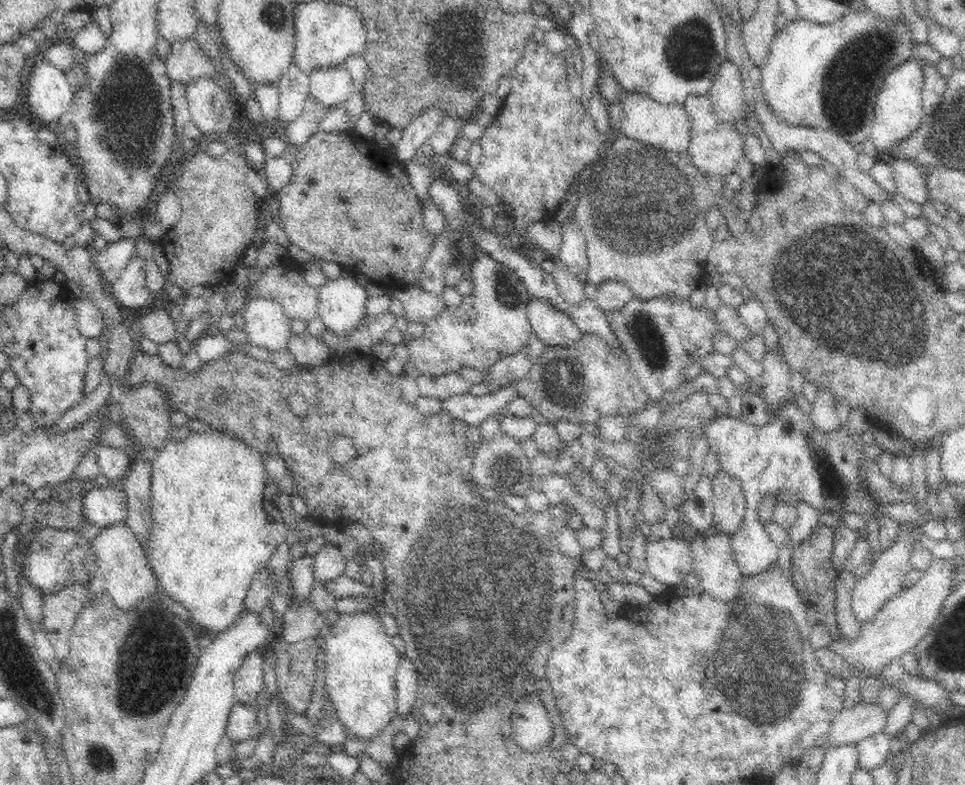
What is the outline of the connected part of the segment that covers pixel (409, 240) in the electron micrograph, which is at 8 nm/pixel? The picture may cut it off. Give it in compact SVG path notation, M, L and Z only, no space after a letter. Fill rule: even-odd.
M318 131L314 136L310 138L304 146L291 147L287 159L290 163L292 174L290 176L290 182L279 192L274 199L278 209L278 222L281 227L286 231L286 234L290 237L293 244L298 244L302 249L306 250L310 256L316 260L322 260L324 262L336 262L342 267L342 270L347 272L360 272L360 274L366 274L368 278L379 279L380 282L384 282L386 278L394 278L394 286L396 288L408 288L414 285L414 287L421 288L419 283L420 273L422 272L424 263L427 261L428 255L432 252L432 249L437 243L438 234L432 234L426 227L424 227L424 217L422 212L422 202L417 197L414 187L411 185L409 176L406 169L394 154L392 150L385 150L384 152L384 174L380 172L380 166L378 162L374 160L364 160L366 156L368 158L376 158L376 150L379 148L373 141L358 140L358 138L350 138L345 133L325 133L324 131Z

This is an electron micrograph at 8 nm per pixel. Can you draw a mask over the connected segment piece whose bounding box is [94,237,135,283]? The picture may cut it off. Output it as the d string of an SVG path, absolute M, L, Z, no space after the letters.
M125 237L109 243L103 250L94 252L99 274L114 283L128 264L130 254L134 252L134 243L133 237Z

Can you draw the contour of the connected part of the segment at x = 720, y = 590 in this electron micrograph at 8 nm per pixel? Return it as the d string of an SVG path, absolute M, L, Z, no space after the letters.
M722 532L715 535L698 533L696 537L688 541L693 552L693 560L695 560L693 570L699 578L699 591L724 603L737 601L743 587L743 574L738 564L732 560L731 535Z

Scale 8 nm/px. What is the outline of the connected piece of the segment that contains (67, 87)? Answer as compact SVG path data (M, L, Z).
M38 60L24 85L23 99L30 122L36 127L57 123L70 108L74 87L66 80L65 71Z

